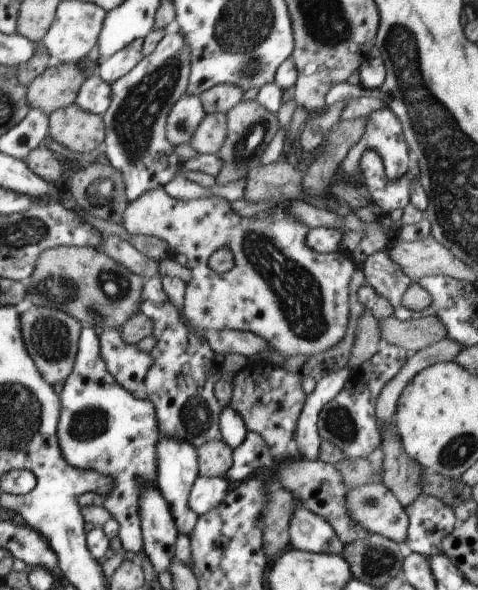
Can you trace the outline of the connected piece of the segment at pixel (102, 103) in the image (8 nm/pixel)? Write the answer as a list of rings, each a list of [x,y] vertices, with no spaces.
[[[94,74],[80,85],[73,103],[80,109],[88,109],[88,113],[102,116],[111,104],[111,85]]]

